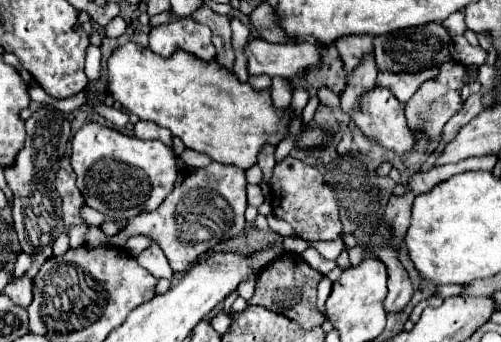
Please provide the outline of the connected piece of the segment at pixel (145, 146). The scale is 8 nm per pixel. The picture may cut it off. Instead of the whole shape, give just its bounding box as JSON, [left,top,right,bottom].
[72,123,178,219]

